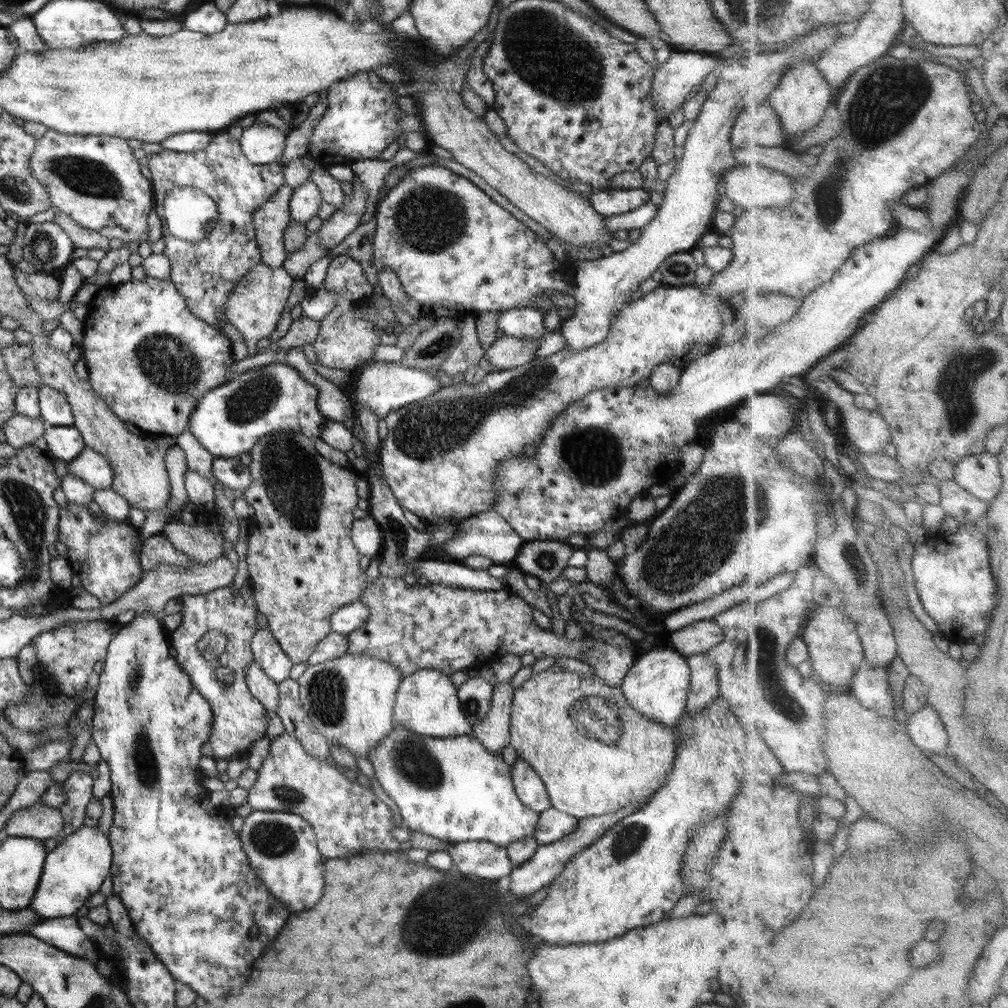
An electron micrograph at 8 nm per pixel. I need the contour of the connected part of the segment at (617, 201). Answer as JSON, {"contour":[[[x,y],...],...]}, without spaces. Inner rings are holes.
{"contour":[[[641,189],[593,190],[589,197],[589,205],[604,218],[632,212],[651,200],[650,193]]]}

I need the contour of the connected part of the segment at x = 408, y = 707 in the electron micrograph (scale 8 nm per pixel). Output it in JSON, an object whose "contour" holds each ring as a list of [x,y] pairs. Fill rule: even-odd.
{"contour":[[[420,669],[405,676],[401,681],[396,699],[394,700],[395,722],[401,727],[434,738],[448,738],[470,735],[471,725],[460,708],[457,688],[452,684],[451,675],[438,669]]]}

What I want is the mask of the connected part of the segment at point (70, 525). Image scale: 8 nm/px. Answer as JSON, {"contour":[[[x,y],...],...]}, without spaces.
{"contour":[[[68,502],[66,506],[63,508],[59,507],[59,531],[58,531],[58,541],[62,542],[64,546],[67,548],[67,559],[70,565],[70,568],[74,571],[76,576],[79,576],[79,579],[82,582],[82,588],[85,588],[88,592],[91,592],[103,605],[111,605],[114,601],[117,601],[122,594],[124,594],[127,590],[130,590],[141,578],[142,575],[145,573],[142,570],[142,567],[139,564],[139,553],[140,550],[137,547],[137,544],[141,542],[140,530],[136,527],[133,527],[129,522],[116,522],[112,520],[110,517],[104,515],[102,513],[101,517],[94,517],[92,512],[88,509],[87,506],[79,505],[76,503]]]}

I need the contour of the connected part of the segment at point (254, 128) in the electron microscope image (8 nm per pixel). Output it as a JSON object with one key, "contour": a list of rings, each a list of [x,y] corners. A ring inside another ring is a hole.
{"contour":[[[259,122],[243,130],[239,144],[241,152],[254,165],[279,163],[286,137],[283,131]]]}

